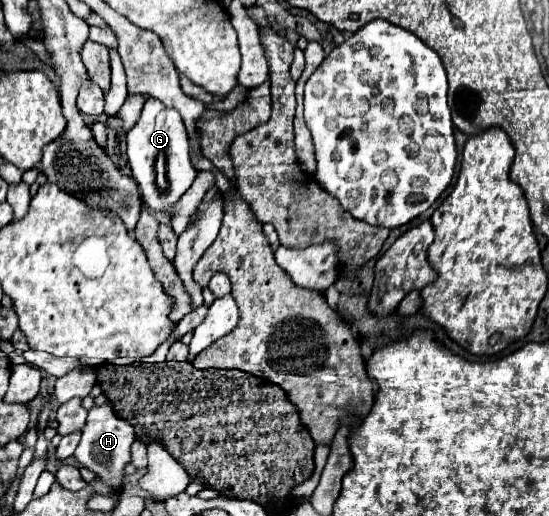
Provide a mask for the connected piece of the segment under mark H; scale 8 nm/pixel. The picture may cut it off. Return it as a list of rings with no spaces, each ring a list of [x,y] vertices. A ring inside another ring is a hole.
[[[107,404],[93,406],[87,416],[85,430],[81,434],[81,442],[75,450],[75,458],[81,466],[95,472],[111,492],[121,492],[125,486],[125,466],[131,460],[131,444],[135,442],[135,430],[129,422],[115,416],[115,410]]]

